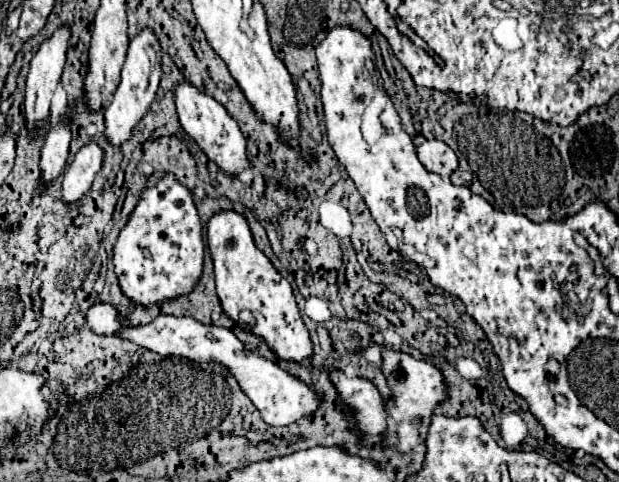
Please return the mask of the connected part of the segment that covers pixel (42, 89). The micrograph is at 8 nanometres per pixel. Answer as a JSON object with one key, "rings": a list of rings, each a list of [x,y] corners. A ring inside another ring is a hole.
{"rings":[[[61,26],[49,40],[45,40],[37,54],[31,60],[29,76],[27,76],[27,90],[25,90],[25,126],[29,130],[41,130],[47,126],[49,120],[49,104],[53,98],[53,92],[61,80],[61,72],[65,66],[65,52],[69,42],[69,26]]]}

